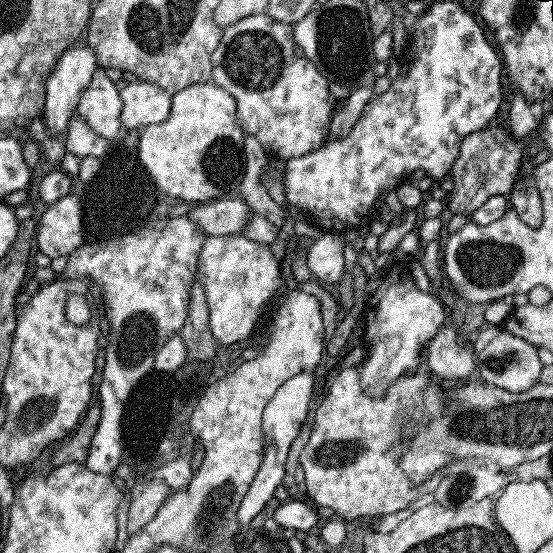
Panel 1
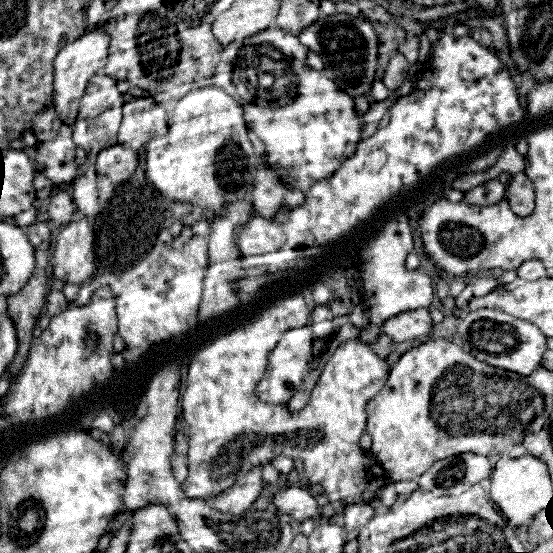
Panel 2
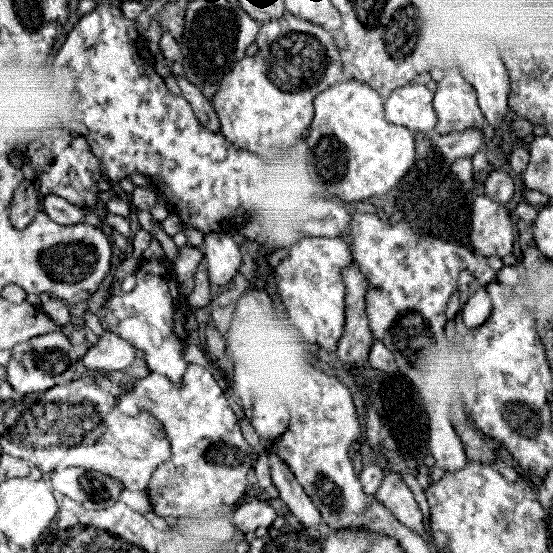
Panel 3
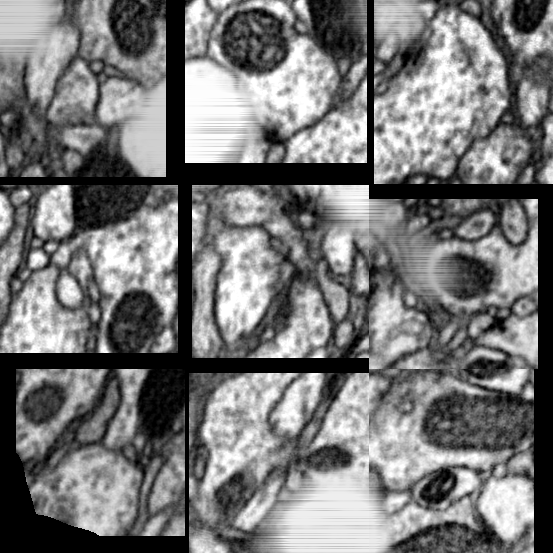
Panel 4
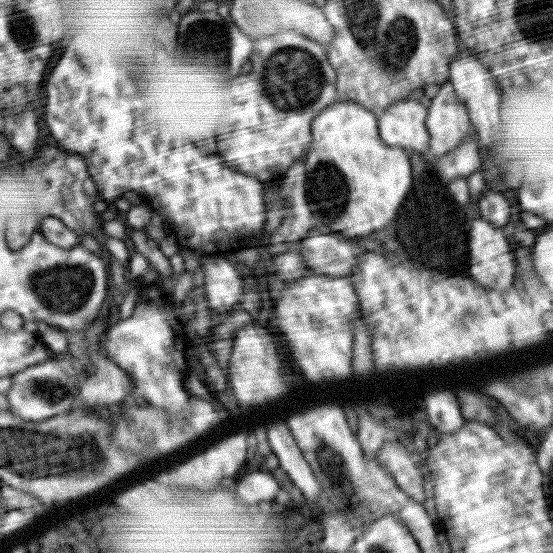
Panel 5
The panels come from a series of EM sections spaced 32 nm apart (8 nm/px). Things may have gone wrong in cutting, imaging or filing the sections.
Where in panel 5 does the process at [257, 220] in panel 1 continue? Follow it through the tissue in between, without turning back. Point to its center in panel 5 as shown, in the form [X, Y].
[289, 266]

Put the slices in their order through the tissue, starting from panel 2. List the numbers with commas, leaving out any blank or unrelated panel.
2, 4, 3, 5, 1

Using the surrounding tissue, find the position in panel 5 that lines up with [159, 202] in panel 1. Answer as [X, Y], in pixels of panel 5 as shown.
[394, 235]

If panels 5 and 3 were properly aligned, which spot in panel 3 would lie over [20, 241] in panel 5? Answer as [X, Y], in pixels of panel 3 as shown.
[24, 219]

